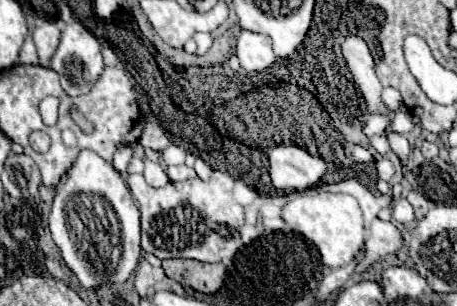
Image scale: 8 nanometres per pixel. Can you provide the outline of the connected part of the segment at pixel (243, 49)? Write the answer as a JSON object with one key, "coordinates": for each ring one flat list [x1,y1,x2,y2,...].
{"coordinates":[[241,31,237,39,239,39,237,41,237,57,245,71,263,71,275,63,277,57,271,49,271,39,267,35]]}

